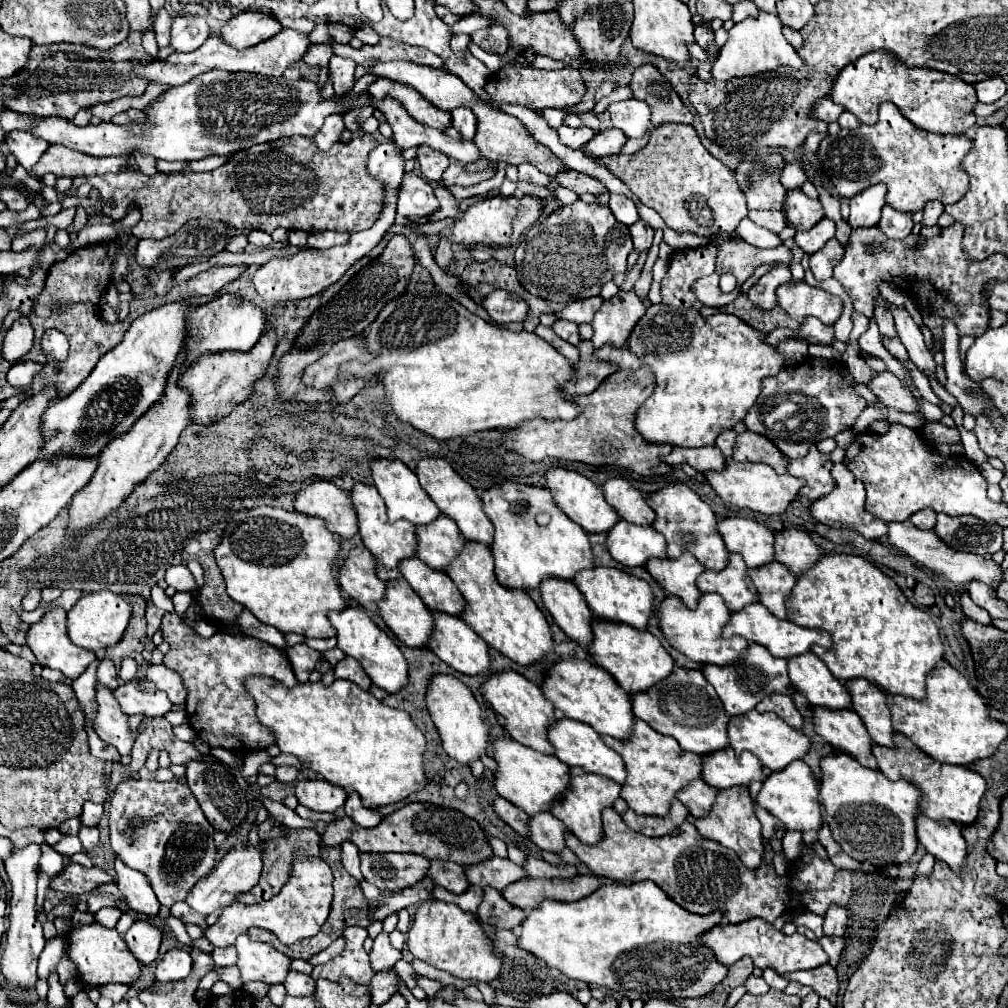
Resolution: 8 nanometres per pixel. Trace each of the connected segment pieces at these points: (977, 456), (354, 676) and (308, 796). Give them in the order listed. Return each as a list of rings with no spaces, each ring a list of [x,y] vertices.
[[[957,427],[964,446],[964,455],[977,466],[987,462],[987,455],[980,449],[977,438],[972,431],[966,430],[964,427]]]
[[[345,657],[343,661],[339,661],[339,663],[335,665],[335,677],[337,677],[337,679],[353,681],[353,683],[357,683],[361,689],[365,689],[365,691],[369,691],[369,687],[371,687],[369,675],[367,675],[365,669],[361,667],[361,663],[359,663],[357,659],[353,659],[353,657]]]
[[[313,779],[313,781],[299,781],[295,787],[295,797],[301,805],[313,811],[335,813],[345,805],[347,793],[337,785],[325,783],[323,779]]]

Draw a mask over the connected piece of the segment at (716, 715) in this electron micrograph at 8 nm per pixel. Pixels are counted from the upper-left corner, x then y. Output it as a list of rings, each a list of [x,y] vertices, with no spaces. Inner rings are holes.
[[[675,667],[669,679],[663,679],[663,683],[651,687],[645,693],[637,693],[637,697],[633,695],[633,713],[645,723],[649,723],[657,733],[675,737],[685,751],[707,755],[729,747],[729,715],[725,713],[721,699],[717,697],[715,689],[705,681],[701,671],[687,671]]]

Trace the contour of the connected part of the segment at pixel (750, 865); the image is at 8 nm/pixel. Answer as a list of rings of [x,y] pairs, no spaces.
[[[731,787],[729,791],[721,791],[721,795],[717,795],[717,807],[713,807],[713,815],[709,815],[709,819],[701,819],[701,821],[697,819],[695,827],[705,839],[717,841],[723,847],[733,849],[747,869],[755,871],[761,867],[761,855],[763,855],[761,823],[755,817],[753,801],[749,797],[747,787]]]

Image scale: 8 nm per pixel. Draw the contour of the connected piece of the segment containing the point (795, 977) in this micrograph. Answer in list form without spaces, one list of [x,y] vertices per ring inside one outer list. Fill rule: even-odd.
[[[819,965],[815,969],[803,969],[797,973],[789,973],[783,975],[789,981],[797,981],[801,985],[809,985],[819,997],[829,999],[833,1005],[837,1003],[837,991],[839,991],[839,981],[837,981],[837,973],[831,965]]]

